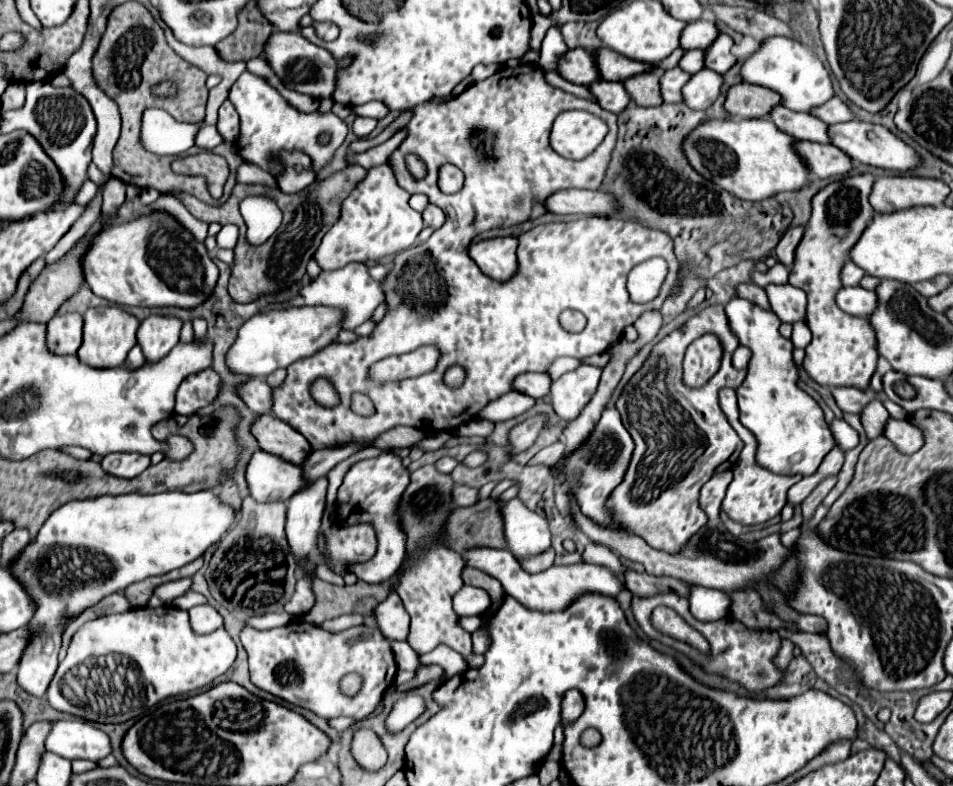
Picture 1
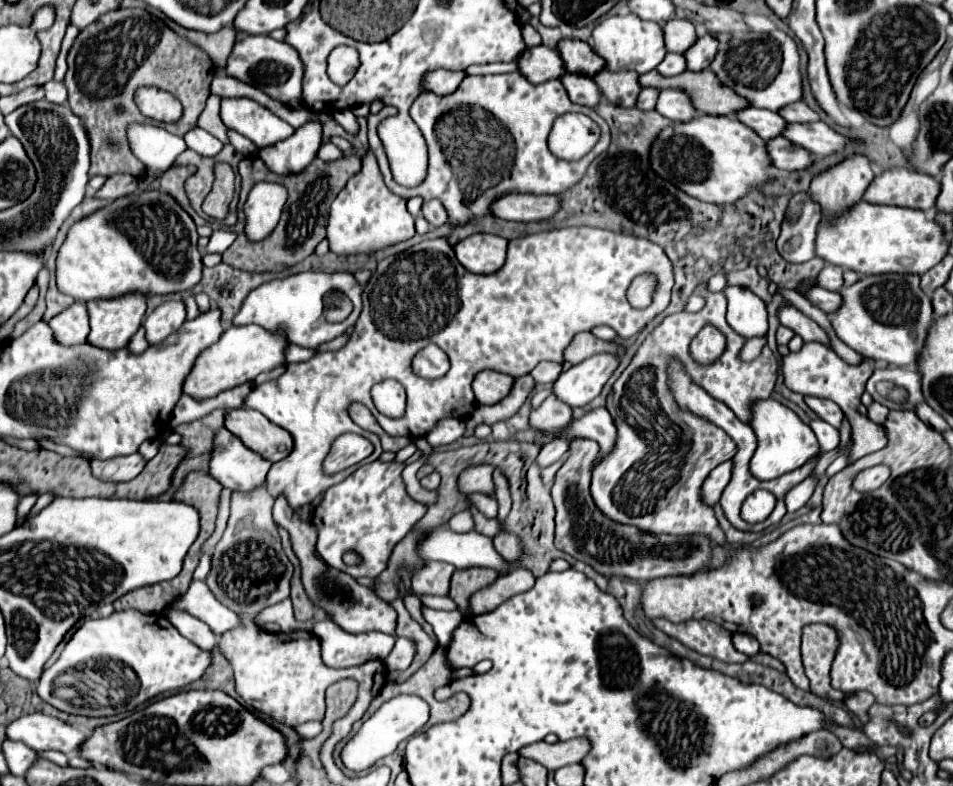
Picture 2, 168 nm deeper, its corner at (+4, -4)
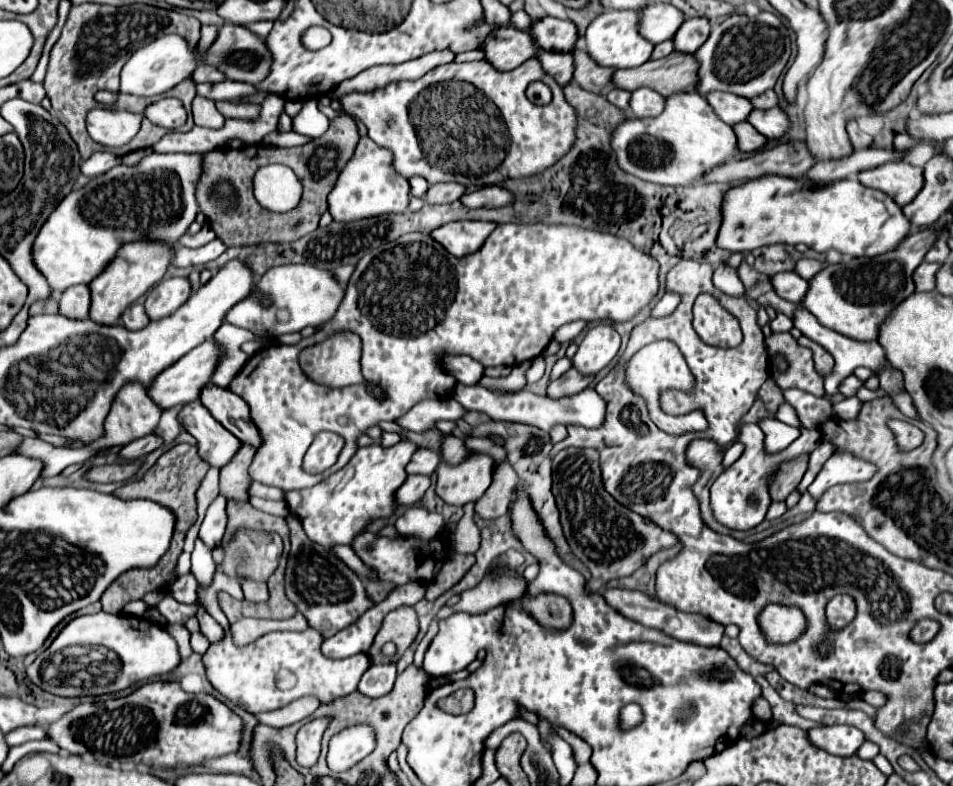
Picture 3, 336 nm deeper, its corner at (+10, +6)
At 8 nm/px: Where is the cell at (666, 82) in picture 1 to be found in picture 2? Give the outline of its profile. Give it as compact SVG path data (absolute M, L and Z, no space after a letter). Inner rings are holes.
M644 88L640 92L640 100L638 100L638 108L640 110L654 110L656 108L656 100L660 96L660 88Z

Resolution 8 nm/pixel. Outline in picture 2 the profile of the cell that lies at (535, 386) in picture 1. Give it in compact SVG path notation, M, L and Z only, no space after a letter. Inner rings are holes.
M484 370L476 376L476 380L472 382L472 388L478 404L496 404L512 392L514 382L516 382L514 376L500 374L494 370Z

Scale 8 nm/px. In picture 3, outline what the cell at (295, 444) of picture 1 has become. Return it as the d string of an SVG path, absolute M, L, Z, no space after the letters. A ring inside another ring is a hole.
M210 382L200 390L200 402L240 442L246 442L254 448L260 446L262 438L258 430L254 430L254 424L250 422L250 408L246 408L246 402L240 396Z

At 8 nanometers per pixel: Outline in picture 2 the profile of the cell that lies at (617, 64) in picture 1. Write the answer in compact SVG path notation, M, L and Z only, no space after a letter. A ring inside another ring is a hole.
M562 40L558 44L558 52L564 56L564 66L570 74L596 76L606 68L606 62L582 40Z

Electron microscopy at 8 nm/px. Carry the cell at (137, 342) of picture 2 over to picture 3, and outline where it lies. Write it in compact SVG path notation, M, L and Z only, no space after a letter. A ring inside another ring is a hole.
M138 302L132 304L132 306L122 314L122 324L124 324L126 328L130 328L130 330L144 328L148 322L150 322L150 318L148 318L144 306L138 304Z

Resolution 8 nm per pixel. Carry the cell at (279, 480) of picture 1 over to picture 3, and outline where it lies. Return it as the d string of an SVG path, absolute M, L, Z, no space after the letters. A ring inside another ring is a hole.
M198 400L182 406L178 422L184 426L188 434L196 438L198 454L210 466L222 468L224 462L230 462L230 456L240 446L240 440L234 434L230 434L220 422L216 422Z

